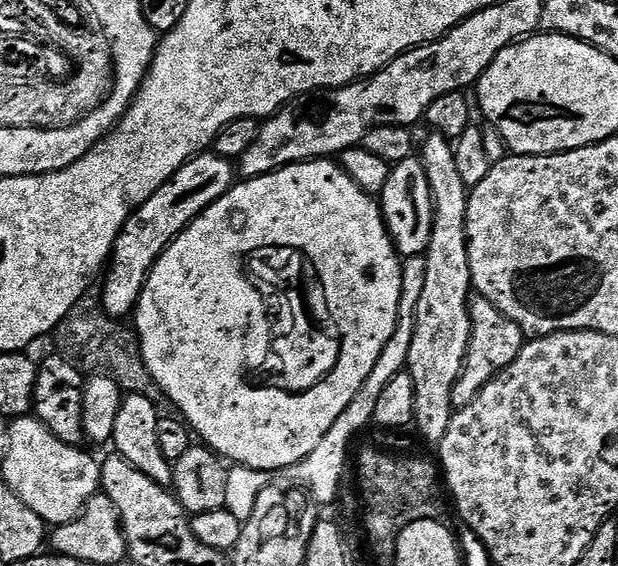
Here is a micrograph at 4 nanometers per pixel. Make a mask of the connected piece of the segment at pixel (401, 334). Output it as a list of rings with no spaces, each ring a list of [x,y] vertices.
[[[416,255],[410,259],[405,259],[401,265],[403,273],[403,293],[401,294],[401,316],[397,322],[395,333],[391,333],[391,341],[387,341],[387,349],[379,353],[379,361],[375,361],[375,369],[371,369],[371,377],[363,381],[363,389],[355,393],[355,401],[343,409],[339,421],[327,429],[323,441],[315,448],[304,461],[297,463],[291,469],[291,475],[298,488],[304,489],[318,504],[333,503],[337,499],[337,494],[341,491],[341,478],[345,475],[345,462],[350,462],[349,442],[353,435],[357,435],[365,426],[373,423],[375,405],[379,402],[379,397],[383,394],[383,388],[391,382],[391,377],[395,377],[399,372],[406,370],[411,353],[411,337],[413,327],[417,324],[417,306],[419,297],[423,297],[423,281],[427,277],[427,265],[424,255]]]

